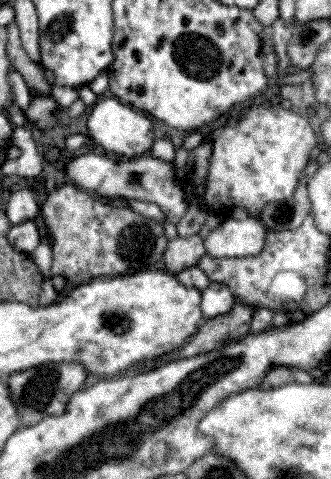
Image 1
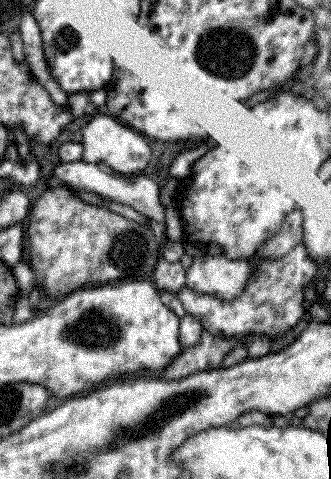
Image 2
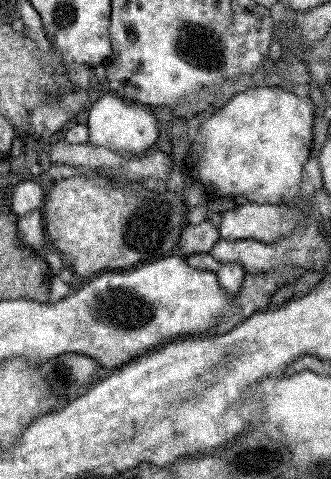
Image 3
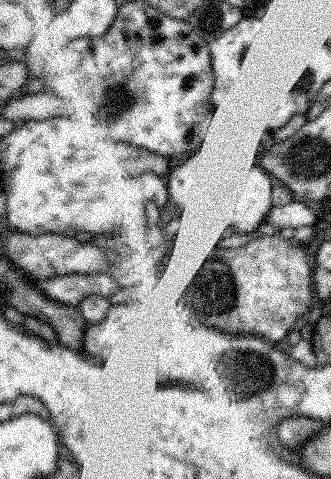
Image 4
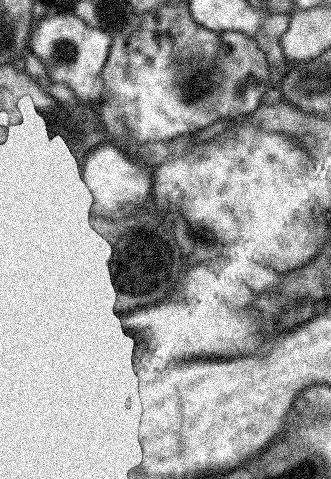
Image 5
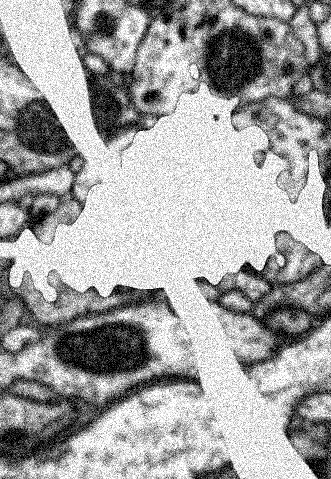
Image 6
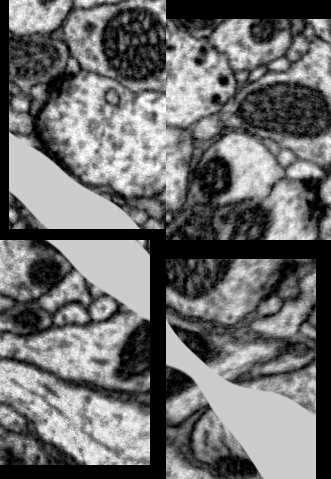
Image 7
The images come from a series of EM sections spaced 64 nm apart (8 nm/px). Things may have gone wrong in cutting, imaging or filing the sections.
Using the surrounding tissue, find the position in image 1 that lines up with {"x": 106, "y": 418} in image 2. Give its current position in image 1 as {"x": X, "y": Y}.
{"x": 136, "y": 396}

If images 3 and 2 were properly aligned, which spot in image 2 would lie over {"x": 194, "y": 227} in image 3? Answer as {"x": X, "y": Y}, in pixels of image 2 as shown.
{"x": 168, "y": 262}

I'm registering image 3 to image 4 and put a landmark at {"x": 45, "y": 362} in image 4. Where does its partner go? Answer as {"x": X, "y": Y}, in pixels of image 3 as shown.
{"x": 283, "y": 323}

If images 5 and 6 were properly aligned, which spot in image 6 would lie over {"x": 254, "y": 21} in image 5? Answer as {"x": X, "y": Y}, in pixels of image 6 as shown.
{"x": 293, "y": 9}

